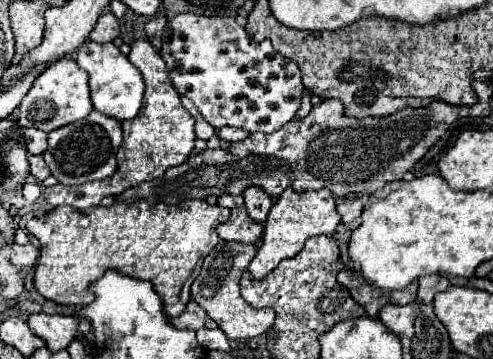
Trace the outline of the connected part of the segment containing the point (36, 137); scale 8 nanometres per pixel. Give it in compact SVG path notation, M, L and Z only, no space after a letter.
M25 128L25 146L29 154L43 154L47 150L47 134L35 128Z

